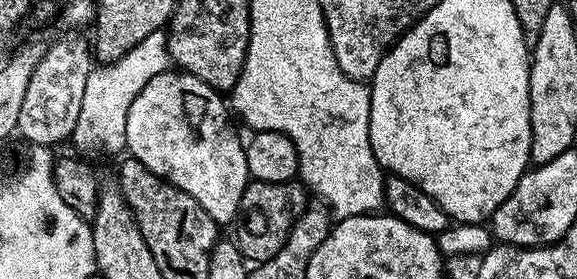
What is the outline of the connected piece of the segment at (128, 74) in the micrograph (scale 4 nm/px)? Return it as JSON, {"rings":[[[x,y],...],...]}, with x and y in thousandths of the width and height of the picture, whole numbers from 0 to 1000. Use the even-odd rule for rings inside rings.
{"rings":[[[282,108],[260,118],[253,147],[232,161],[196,226],[161,237],[149,290],[149,333],[142,333],[142,391],[135,391],[135,434],[121,487],[139,541],[182,541],[201,556],[218,530],[218,405],[232,376],[232,348],[267,276],[293,251],[291,158]]]}

